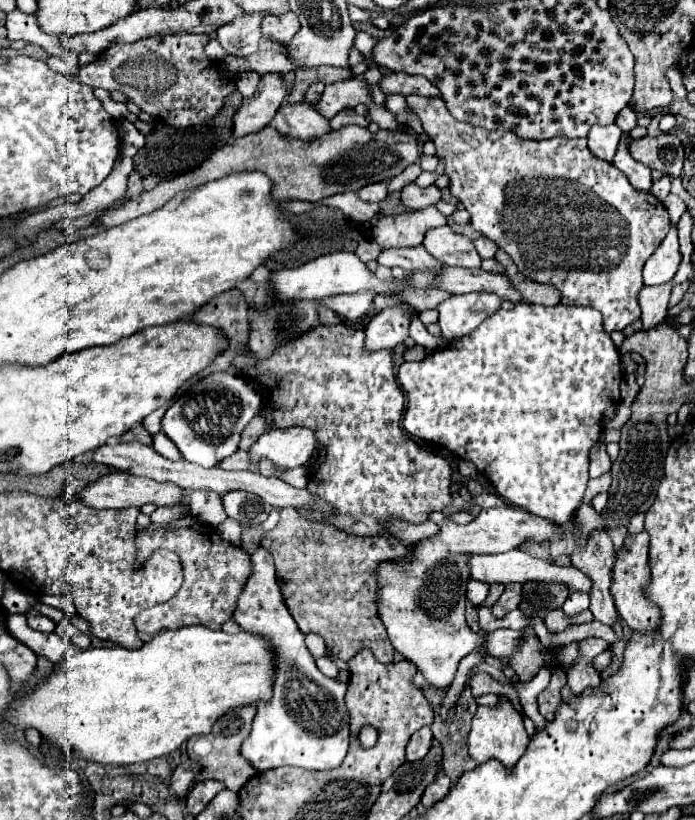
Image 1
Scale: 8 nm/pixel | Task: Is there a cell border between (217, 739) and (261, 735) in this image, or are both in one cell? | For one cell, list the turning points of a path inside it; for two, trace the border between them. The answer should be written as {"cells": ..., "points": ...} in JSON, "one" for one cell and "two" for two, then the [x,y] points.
{"cells":"two","points":[[257,707],[250,735],[241,745],[241,755],[249,760],[249,763],[257,770],[257,773]]}

